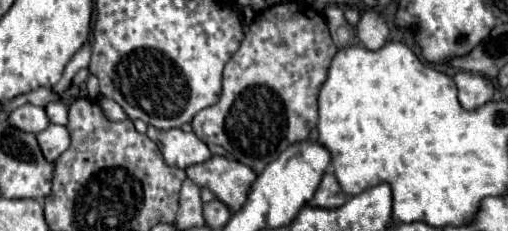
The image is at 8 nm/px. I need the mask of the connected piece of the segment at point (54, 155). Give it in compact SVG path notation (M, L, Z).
M49 124L47 130L37 134L37 142L47 162L55 162L69 148L69 132L65 126Z

